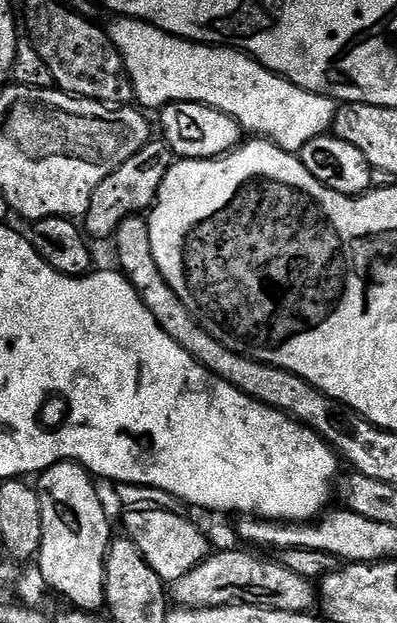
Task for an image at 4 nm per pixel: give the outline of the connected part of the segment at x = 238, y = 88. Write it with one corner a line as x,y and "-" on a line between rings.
120,17
115,21
107,33
128,70
132,94
141,108
163,109
170,103
201,103
232,115
245,132
252,131
248,133
293,153
298,153
306,141
325,134
332,126
337,100
303,91
243,51
180,39
141,19

